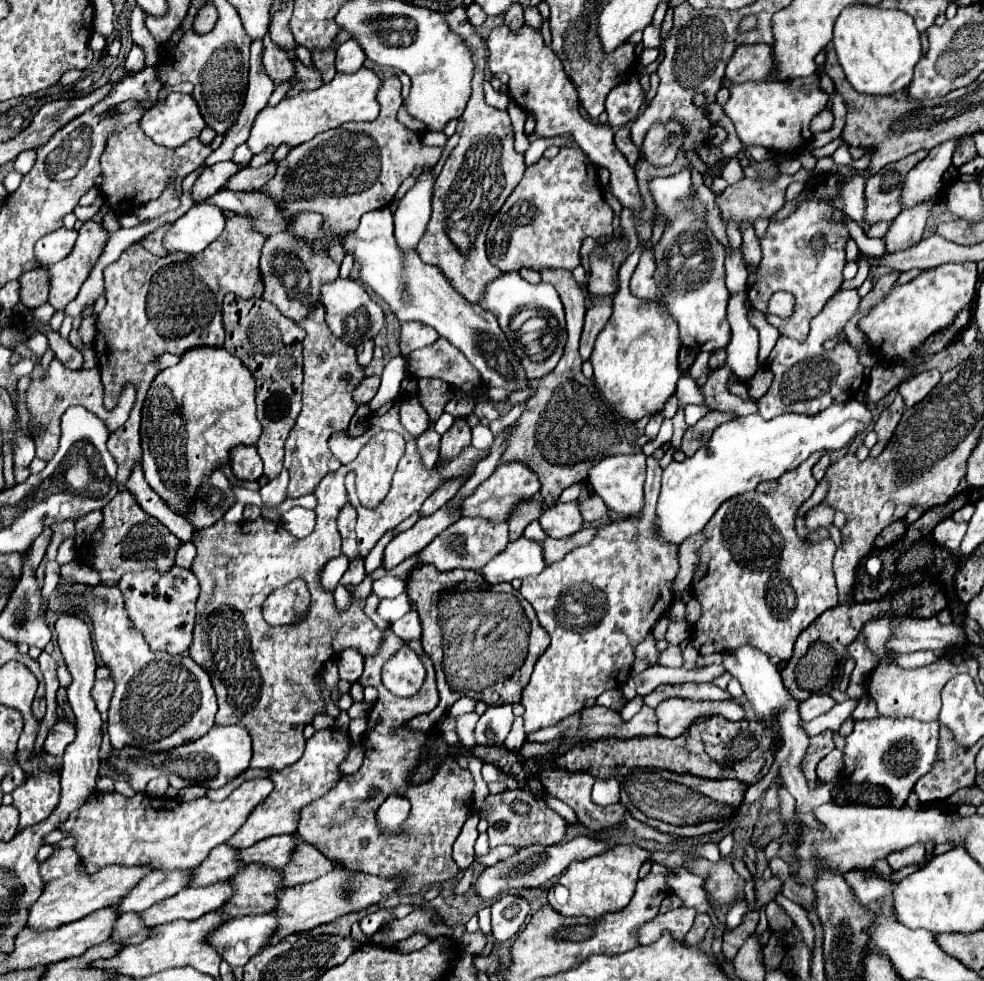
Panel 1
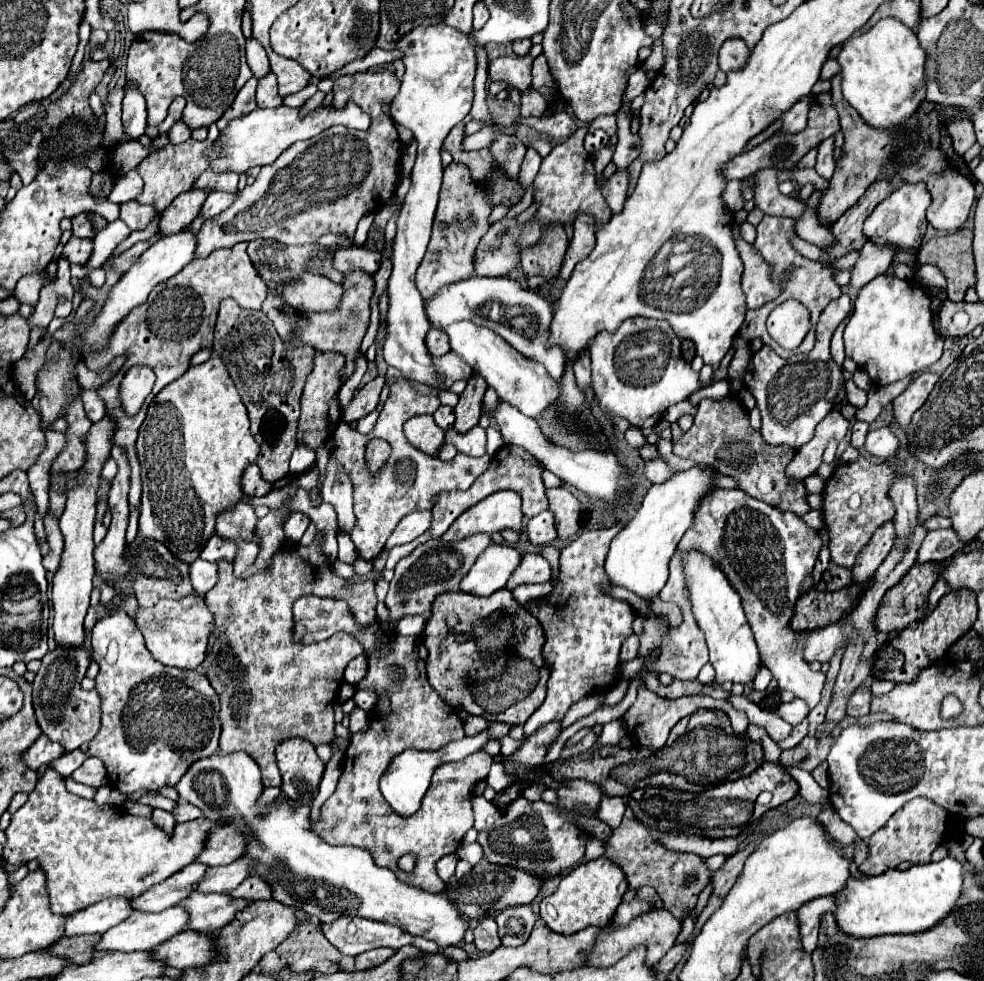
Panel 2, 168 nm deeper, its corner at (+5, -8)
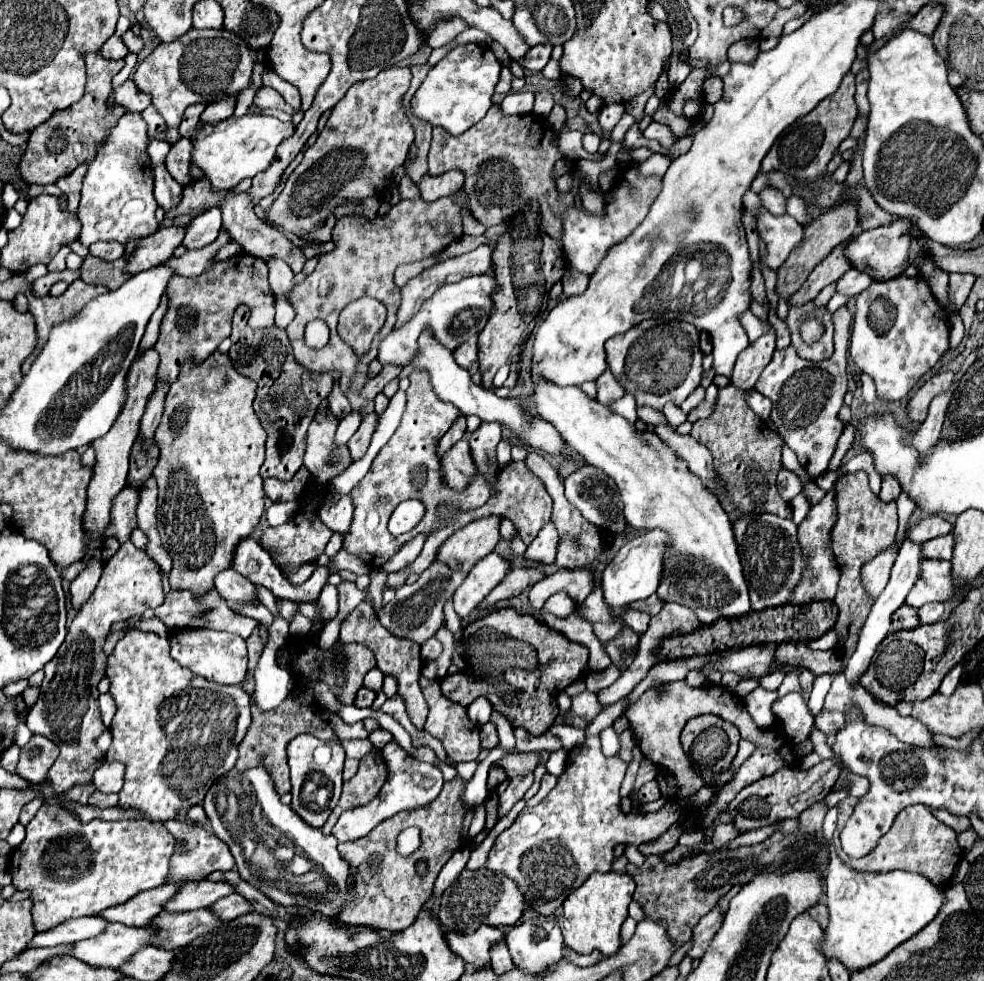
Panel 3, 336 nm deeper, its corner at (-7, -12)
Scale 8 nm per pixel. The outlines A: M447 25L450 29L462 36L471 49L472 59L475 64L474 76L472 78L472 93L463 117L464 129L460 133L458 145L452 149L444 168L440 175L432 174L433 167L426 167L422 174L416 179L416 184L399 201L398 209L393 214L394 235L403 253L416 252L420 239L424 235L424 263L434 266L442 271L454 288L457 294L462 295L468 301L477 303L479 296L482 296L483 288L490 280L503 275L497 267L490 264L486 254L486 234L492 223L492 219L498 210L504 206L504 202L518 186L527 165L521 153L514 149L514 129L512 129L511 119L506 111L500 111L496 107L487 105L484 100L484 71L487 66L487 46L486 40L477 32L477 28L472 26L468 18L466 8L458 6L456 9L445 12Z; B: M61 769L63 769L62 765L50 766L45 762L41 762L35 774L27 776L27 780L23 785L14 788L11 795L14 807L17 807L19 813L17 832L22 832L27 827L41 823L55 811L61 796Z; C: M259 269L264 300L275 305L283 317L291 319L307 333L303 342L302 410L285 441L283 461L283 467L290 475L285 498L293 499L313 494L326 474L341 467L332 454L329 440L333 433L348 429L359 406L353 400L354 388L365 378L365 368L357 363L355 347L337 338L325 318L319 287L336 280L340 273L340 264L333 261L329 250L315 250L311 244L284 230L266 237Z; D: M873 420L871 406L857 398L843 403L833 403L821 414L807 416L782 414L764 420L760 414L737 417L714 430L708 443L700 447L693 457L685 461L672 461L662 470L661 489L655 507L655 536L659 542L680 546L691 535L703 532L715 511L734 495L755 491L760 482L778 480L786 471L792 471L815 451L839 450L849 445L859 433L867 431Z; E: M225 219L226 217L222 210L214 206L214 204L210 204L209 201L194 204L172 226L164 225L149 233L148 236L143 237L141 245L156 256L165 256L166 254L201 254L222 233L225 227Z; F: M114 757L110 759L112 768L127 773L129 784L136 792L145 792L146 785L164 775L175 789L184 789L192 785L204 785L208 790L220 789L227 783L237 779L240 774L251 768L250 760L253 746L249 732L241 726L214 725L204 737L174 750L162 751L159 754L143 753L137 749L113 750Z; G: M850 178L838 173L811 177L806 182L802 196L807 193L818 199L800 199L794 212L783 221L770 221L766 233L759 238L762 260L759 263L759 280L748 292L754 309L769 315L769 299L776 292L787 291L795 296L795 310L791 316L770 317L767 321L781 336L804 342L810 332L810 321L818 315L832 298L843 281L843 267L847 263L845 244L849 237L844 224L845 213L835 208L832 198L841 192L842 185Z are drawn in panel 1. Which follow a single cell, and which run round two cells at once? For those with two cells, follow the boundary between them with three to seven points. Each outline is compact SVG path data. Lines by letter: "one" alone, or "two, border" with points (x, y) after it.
A: two, border (437, 177), (434, 181), (432, 211), (426, 225), (425, 234)
B: one
C: one
D: one
E: two, border (171, 226), (165, 231), (161, 239), (162, 247), (167, 253)
F: one
G: one

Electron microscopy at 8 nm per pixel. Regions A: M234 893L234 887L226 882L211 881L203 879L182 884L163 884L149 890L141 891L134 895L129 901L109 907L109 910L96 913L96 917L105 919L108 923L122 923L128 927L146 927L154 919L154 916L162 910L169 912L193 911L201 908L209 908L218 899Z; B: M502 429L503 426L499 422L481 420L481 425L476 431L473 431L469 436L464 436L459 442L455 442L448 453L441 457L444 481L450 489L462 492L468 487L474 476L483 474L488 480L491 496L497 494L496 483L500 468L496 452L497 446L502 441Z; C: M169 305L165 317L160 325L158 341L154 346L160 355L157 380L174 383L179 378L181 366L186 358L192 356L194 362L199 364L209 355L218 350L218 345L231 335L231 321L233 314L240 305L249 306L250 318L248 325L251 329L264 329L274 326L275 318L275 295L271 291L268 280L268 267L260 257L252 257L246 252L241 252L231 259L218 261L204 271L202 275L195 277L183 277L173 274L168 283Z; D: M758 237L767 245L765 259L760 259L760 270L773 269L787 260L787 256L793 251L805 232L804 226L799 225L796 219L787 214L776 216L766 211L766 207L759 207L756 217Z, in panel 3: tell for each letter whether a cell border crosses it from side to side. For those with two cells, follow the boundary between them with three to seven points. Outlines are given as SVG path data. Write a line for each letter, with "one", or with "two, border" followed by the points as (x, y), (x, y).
A: two, border (182, 885), (161, 907), (162, 909)
B: two, border (467, 436), (472, 461), (480, 473)
C: one
D: one

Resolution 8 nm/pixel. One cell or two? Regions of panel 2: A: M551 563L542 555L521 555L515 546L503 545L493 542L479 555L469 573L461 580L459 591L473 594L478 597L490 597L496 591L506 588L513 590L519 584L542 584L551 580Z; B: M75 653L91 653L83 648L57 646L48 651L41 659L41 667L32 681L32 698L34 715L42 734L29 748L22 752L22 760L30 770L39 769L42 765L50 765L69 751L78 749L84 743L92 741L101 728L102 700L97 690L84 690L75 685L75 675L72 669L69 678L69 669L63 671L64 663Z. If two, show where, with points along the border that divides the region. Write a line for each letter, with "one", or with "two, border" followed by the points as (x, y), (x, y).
A: two, border (522, 556), (505, 583), (506, 587)
B: two, border (42, 733), (44, 732), (53, 741), (57, 741), (66, 751)

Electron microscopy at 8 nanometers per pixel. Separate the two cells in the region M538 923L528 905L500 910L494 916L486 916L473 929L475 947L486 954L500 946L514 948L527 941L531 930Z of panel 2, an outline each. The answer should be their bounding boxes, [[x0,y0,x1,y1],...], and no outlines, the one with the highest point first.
[[494,905,538,948],[473,916,501,954]]

